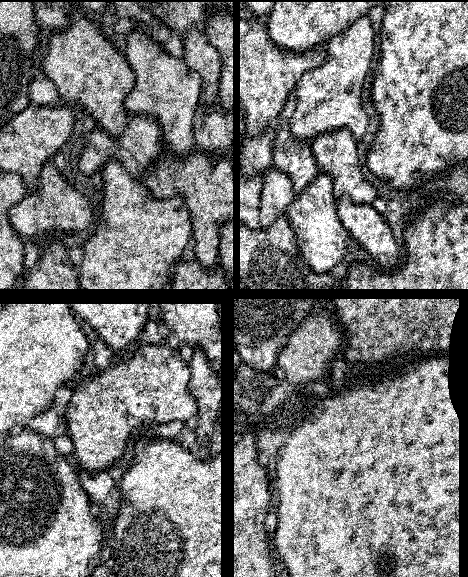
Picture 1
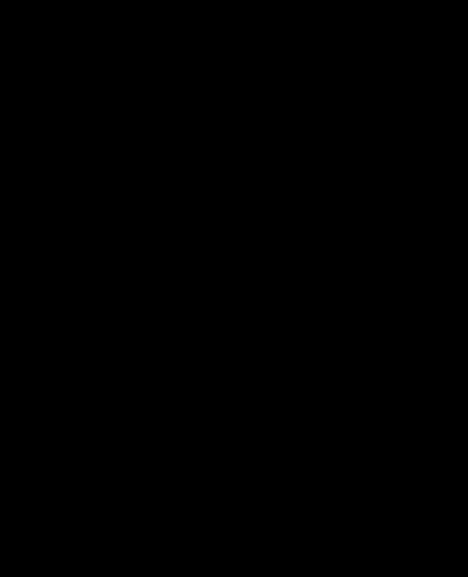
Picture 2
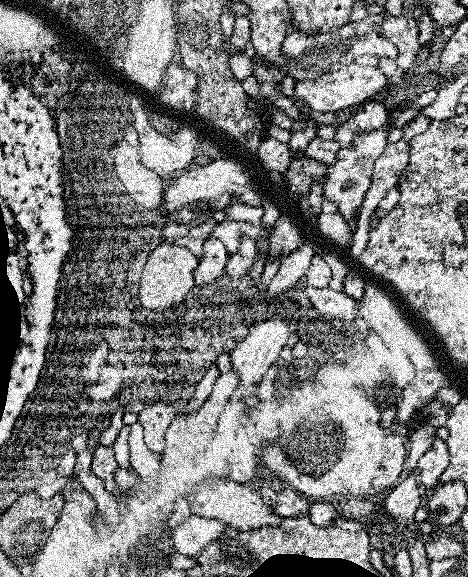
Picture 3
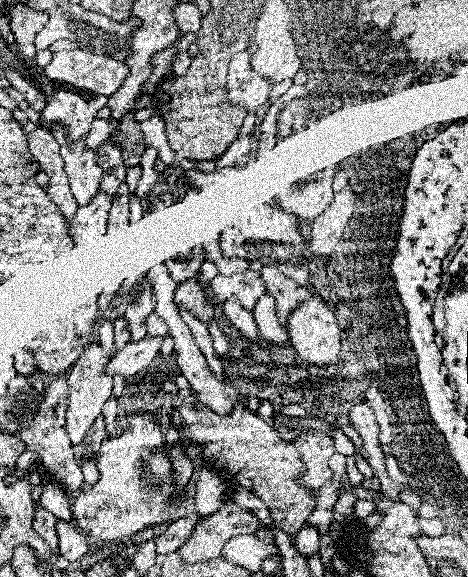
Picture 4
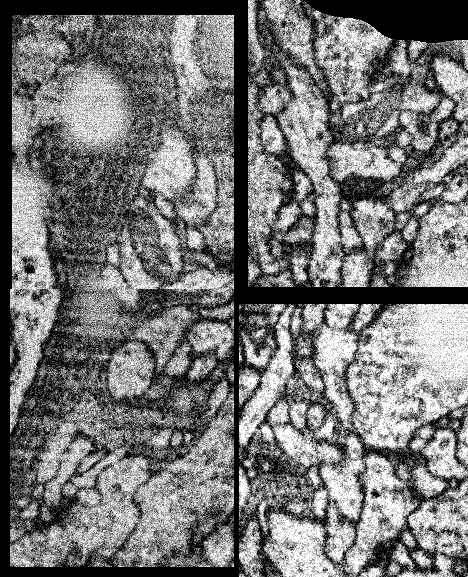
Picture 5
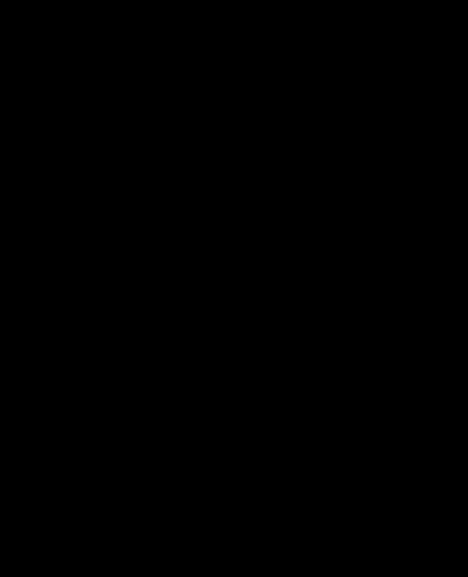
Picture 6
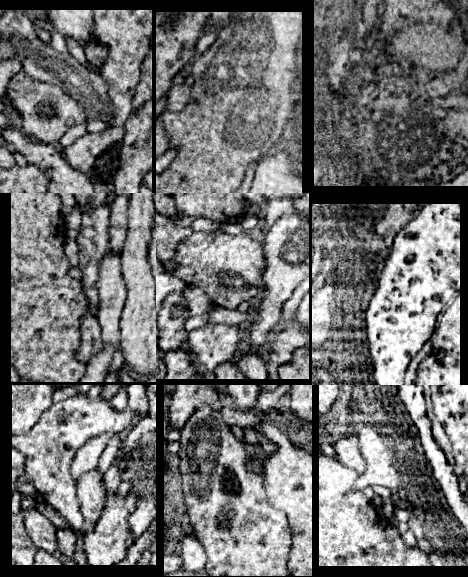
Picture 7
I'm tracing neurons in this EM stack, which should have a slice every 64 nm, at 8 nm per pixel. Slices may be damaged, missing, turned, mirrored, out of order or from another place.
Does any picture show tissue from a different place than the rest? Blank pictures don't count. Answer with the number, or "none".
1

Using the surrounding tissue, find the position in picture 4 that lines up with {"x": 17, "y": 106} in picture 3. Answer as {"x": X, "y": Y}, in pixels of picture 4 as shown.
{"x": 457, "y": 143}

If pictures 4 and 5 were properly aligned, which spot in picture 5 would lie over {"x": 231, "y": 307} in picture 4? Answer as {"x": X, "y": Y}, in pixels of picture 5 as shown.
{"x": 209, "y": 352}

